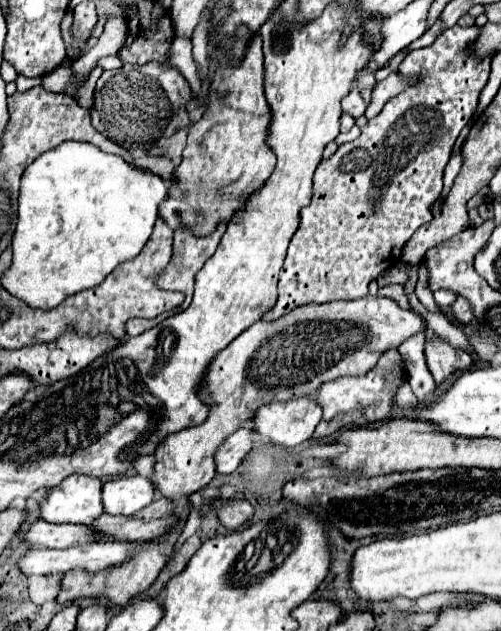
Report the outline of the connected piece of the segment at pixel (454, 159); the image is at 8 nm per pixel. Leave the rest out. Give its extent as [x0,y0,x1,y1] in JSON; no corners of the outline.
[440,155,463,201]

